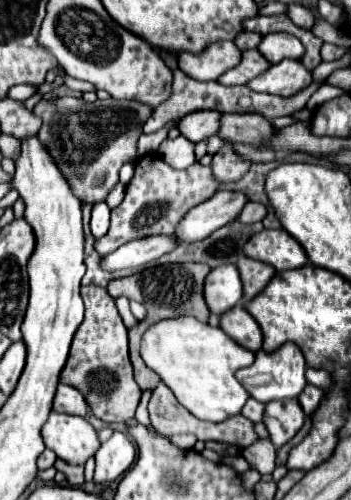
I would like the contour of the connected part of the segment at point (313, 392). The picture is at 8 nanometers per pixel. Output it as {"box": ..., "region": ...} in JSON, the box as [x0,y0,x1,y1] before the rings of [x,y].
{"box":[299,385,323,415],"region":[[[307,385],[303,395],[299,395],[299,403],[307,415],[311,415],[319,407],[321,399],[323,399],[323,389],[319,389],[315,385]]]}

